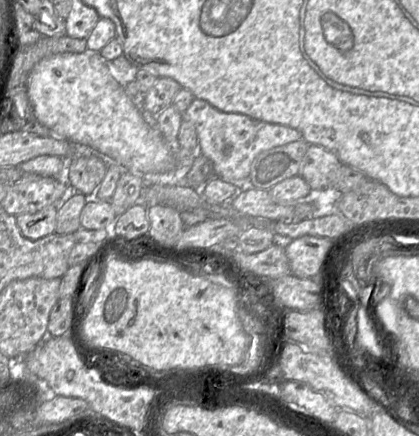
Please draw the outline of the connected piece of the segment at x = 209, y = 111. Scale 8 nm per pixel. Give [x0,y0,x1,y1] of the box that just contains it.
[183,98,302,182]

